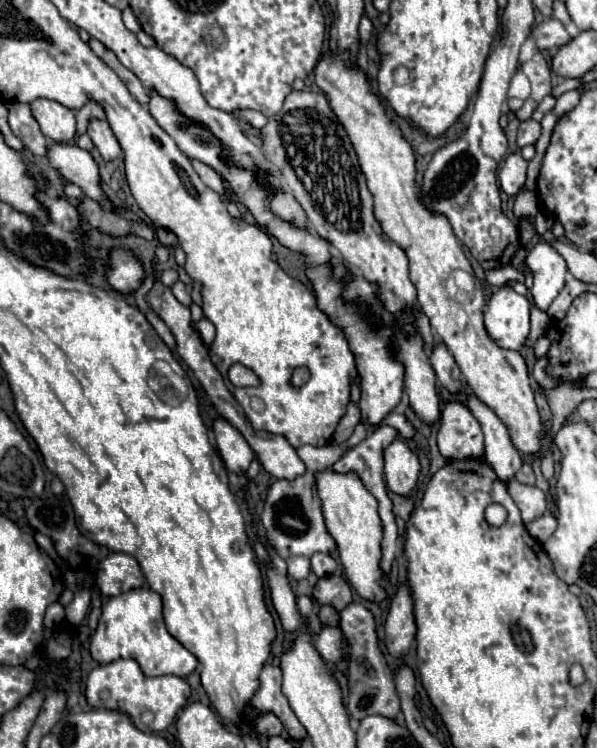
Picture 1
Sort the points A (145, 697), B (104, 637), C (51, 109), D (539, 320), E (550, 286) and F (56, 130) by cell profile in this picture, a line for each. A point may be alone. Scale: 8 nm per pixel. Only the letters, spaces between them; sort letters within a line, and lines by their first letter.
A
B
C F
D
E

